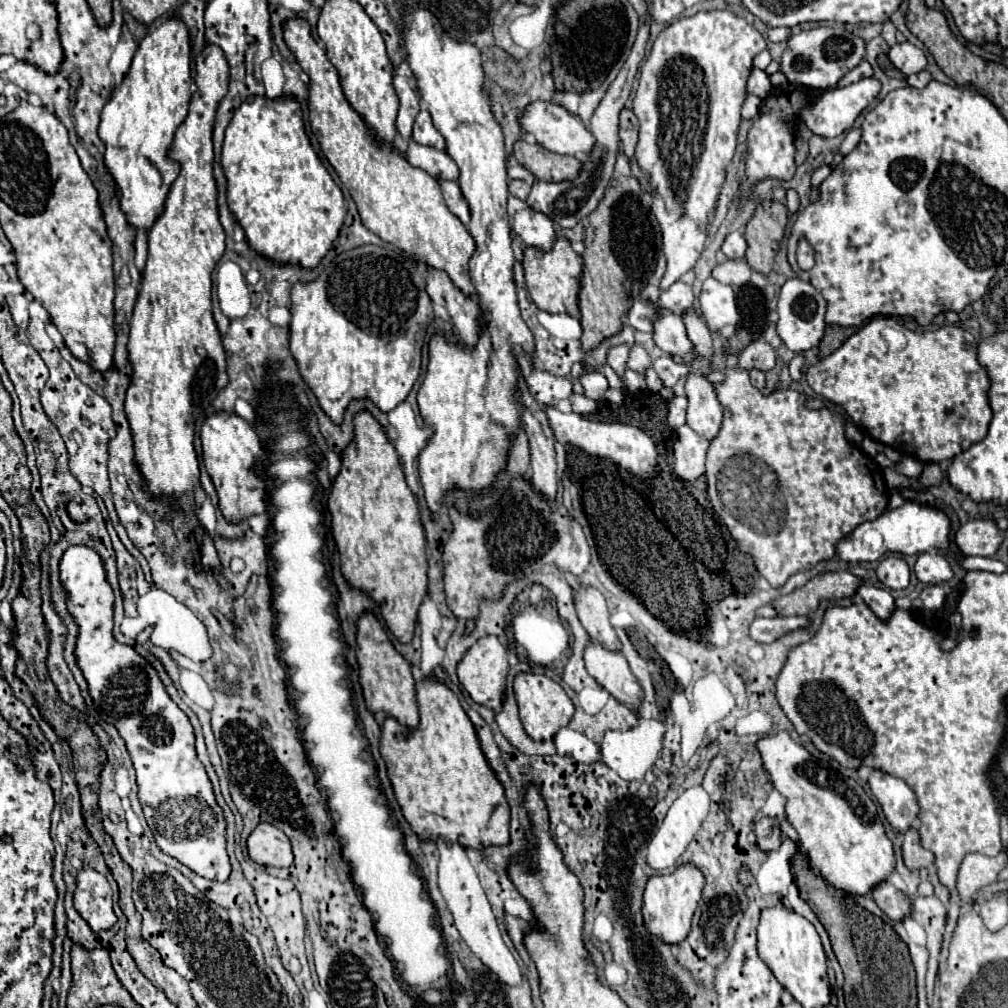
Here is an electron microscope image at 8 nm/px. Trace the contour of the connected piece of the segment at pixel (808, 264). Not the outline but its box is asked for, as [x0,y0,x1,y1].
[797,240,815,270]

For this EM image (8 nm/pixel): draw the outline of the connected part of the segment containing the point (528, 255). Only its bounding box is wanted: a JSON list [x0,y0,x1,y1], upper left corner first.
[523,236,581,316]

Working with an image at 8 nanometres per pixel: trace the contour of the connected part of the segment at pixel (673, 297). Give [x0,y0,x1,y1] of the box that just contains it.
[659,280,695,314]

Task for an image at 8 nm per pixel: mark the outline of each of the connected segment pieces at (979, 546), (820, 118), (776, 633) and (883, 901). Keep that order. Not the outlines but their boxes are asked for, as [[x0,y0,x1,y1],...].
[[955,520,1003,556],[799,78,881,138],[751,616,809,642],[873,882,909,920]]

